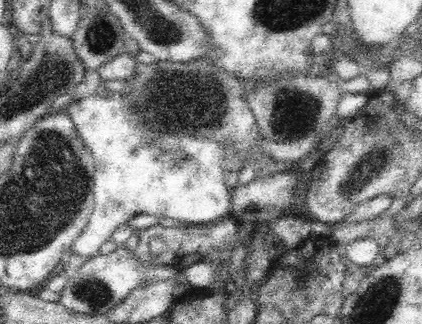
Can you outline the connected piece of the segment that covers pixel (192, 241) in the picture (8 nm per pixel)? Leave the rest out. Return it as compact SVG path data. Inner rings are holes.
M228 215L224 216L224 219L220 223L216 223L216 225L208 223L208 225L186 225L186 227L184 225L163 227L160 224L156 224L137 231L139 244L133 252L136 254L138 261L148 263L158 260L168 265L174 265L182 270L184 266L202 261L210 253L213 255L216 249L220 251L220 247L226 245L225 241L230 237L232 231L236 231L236 219L232 219ZM154 237L163 239L164 243L166 243L165 250L159 256L154 256L149 249L150 240L154 239Z

